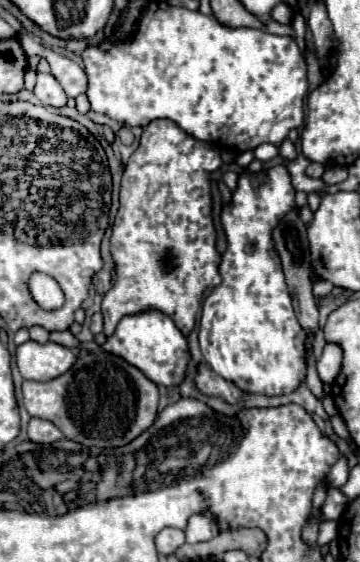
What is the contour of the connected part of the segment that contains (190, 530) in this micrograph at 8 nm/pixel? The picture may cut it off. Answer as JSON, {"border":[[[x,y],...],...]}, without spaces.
{"border":[[[193,515],[189,519],[189,525],[185,529],[187,543],[199,543],[199,541],[209,541],[215,535],[215,525],[207,515]]]}

